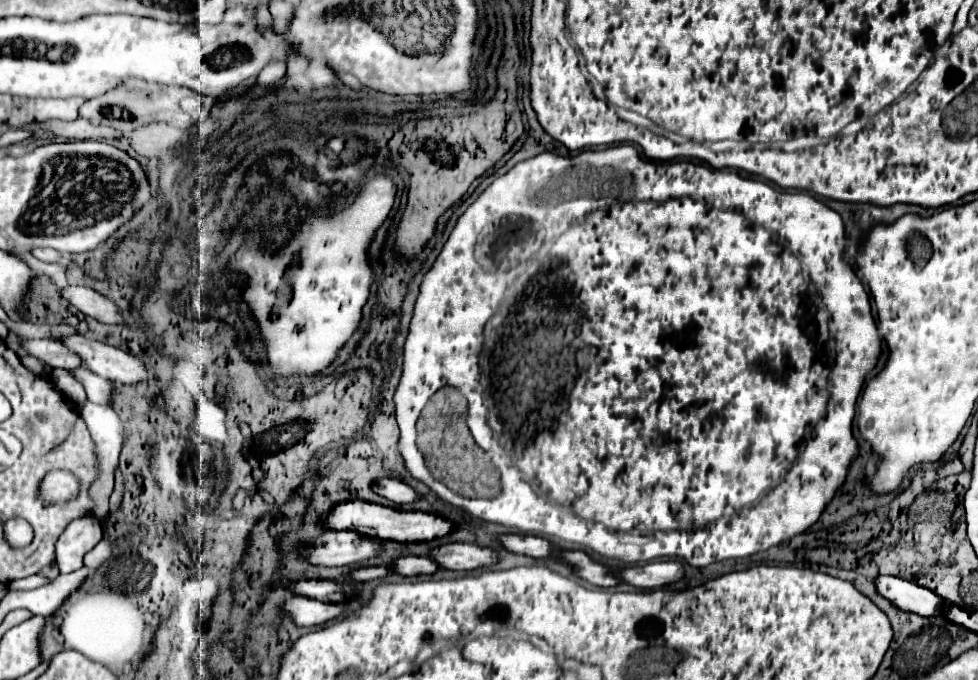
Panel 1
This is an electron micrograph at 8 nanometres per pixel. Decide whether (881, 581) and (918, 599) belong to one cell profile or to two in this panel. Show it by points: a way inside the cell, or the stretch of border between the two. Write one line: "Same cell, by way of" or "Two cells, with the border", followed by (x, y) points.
Same cell, by way of (892, 581)

